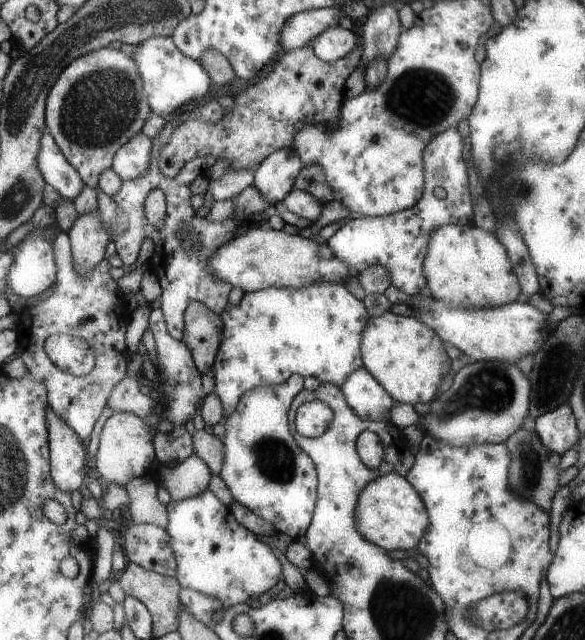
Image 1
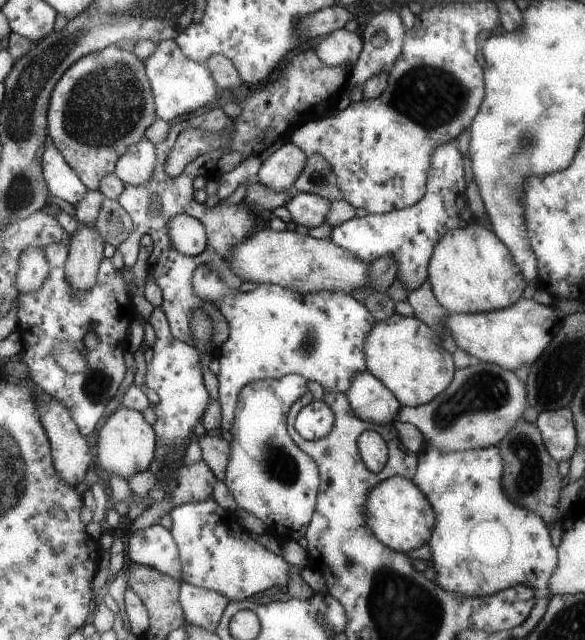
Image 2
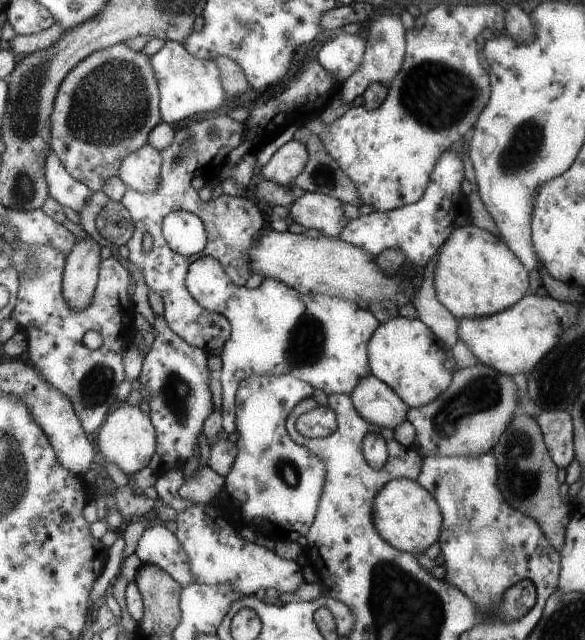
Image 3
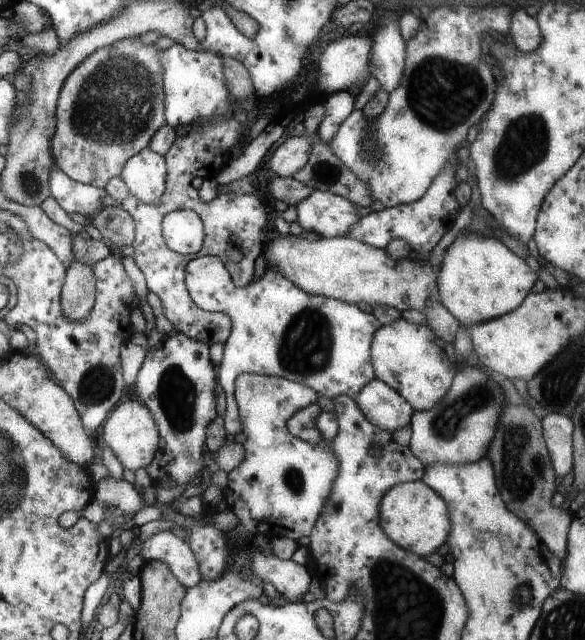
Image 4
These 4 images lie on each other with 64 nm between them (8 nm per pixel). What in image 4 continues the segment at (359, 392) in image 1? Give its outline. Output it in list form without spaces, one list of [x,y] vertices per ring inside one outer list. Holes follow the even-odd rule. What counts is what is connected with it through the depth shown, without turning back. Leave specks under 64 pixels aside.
[[[373,378],[373,382],[369,382],[369,386],[361,390],[361,394],[357,394],[353,400],[365,414],[365,420],[369,420],[369,424],[379,430],[393,434],[395,430],[409,426],[409,418],[413,414],[411,406],[377,378]]]

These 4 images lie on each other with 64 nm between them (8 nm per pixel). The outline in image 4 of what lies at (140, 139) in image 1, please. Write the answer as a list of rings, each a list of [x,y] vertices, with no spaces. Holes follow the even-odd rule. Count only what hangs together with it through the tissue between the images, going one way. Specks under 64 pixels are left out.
[[[145,148],[141,154],[135,154],[125,162],[123,180],[131,194],[137,194],[143,202],[159,202],[167,190],[167,158]]]

